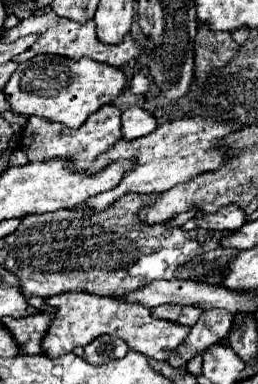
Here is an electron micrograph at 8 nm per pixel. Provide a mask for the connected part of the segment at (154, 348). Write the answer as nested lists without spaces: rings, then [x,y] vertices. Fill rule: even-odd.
[[[62,293],[58,297],[44,299],[46,305],[56,307],[52,323],[42,339],[42,353],[50,357],[60,357],[70,353],[74,347],[86,347],[100,335],[114,335],[126,345],[146,357],[166,361],[168,353],[172,353],[188,335],[190,329],[182,329],[182,325],[170,325],[170,321],[156,321],[150,317],[148,307],[138,303],[126,303],[118,297],[94,297],[86,293]]]

